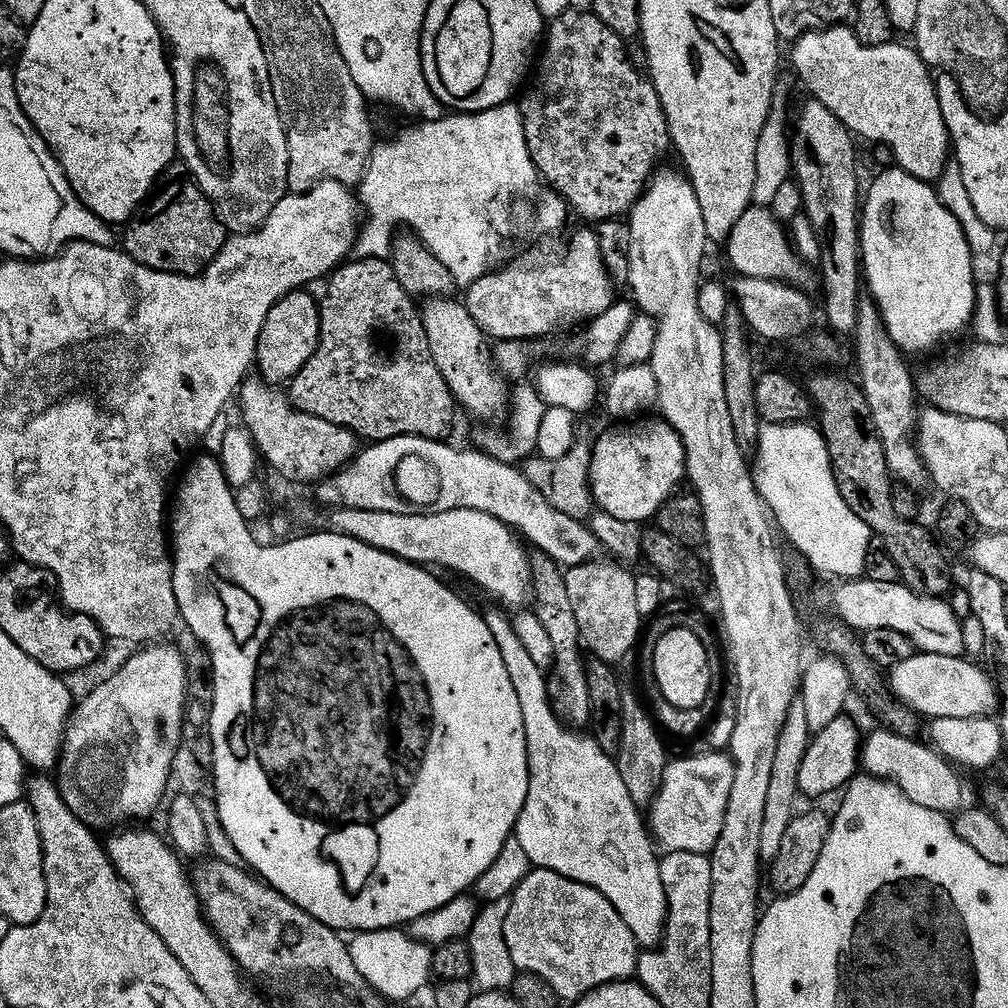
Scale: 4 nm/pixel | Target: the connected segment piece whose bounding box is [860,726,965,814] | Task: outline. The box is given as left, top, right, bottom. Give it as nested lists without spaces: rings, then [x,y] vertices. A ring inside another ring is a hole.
[[[883,726],[877,729],[877,732],[863,737],[860,749],[863,771],[881,780],[891,780],[900,787],[902,794],[906,794],[906,798],[910,798],[910,802],[918,802],[918,806],[945,814],[959,812],[965,800],[964,788],[956,777],[957,769],[927,743],[919,744],[919,739],[899,736]]]

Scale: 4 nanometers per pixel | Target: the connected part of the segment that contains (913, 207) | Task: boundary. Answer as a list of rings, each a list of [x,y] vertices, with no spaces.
[[[899,166],[887,167],[876,172],[877,176],[873,178],[872,185],[866,188],[862,196],[862,211],[860,213],[860,263],[862,265],[862,280],[866,285],[867,295],[872,297],[876,308],[880,311],[880,317],[884,323],[884,328],[888,336],[896,343],[901,353],[924,352],[927,348],[935,346],[939,340],[944,340],[947,336],[956,336],[960,331],[969,327],[972,319],[972,311],[976,305],[976,286],[977,281],[972,280],[972,263],[974,257],[970,246],[964,237],[964,227],[950,214],[950,210],[940,200],[940,193],[929,181],[919,180],[905,172]]]

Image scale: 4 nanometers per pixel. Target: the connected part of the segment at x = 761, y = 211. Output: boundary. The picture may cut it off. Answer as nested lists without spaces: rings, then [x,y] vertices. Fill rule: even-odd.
[[[749,204],[742,218],[734,222],[734,230],[730,230],[726,247],[728,247],[729,266],[733,268],[733,273],[741,276],[796,282],[806,267],[805,261],[790,243],[785,225],[776,220],[771,209],[763,204]]]

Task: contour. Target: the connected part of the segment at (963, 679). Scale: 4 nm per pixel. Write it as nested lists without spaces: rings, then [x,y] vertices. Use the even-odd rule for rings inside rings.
[[[913,651],[887,673],[886,683],[896,699],[924,718],[978,718],[992,716],[998,708],[998,689],[978,663],[963,655]]]

